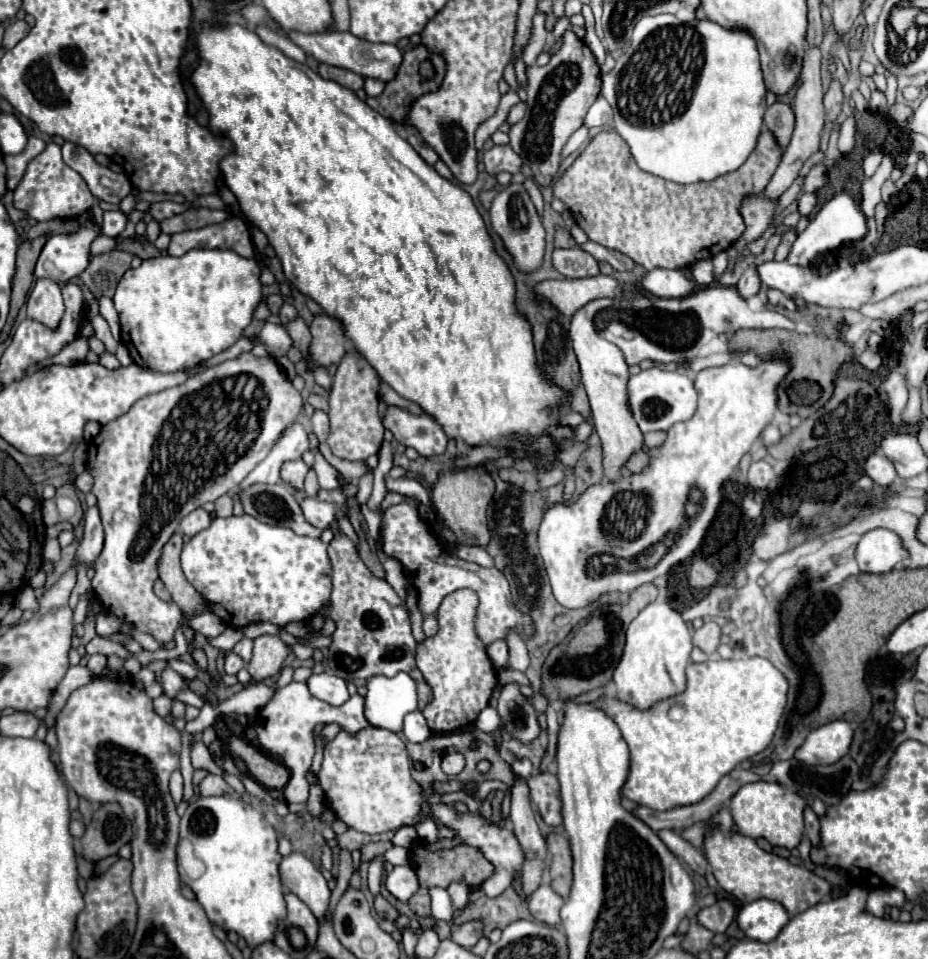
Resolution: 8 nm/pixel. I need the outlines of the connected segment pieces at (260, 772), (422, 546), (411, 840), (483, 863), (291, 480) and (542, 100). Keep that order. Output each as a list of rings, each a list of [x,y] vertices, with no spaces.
[[[230,737],[226,743],[226,749],[228,749],[228,753],[240,757],[246,763],[250,777],[256,783],[260,783],[264,789],[282,789],[288,783],[288,779],[290,779],[288,769],[284,765],[272,761],[270,757],[266,757],[262,751],[252,747],[248,741]]]
[[[406,497],[406,501],[386,509],[382,515],[380,531],[382,531],[384,553],[396,557],[402,563],[406,573],[410,573],[408,577],[410,577],[412,587],[418,591],[418,607],[424,613],[426,637],[432,637],[438,631],[436,613],[438,613],[438,607],[440,607],[444,595],[448,595],[456,589],[464,589],[464,587],[474,589],[480,597],[478,615],[476,615],[476,631],[486,645],[490,645],[498,639],[506,639],[508,629],[514,629],[514,627],[518,627],[524,637],[532,635],[532,621],[530,621],[530,617],[522,615],[514,607],[512,595],[510,595],[510,585],[508,585],[508,579],[504,577],[504,573],[498,571],[496,567],[480,567],[476,563],[468,563],[450,553],[444,553],[440,549],[440,541],[432,535],[426,521],[420,517],[416,497]]]
[[[402,827],[396,831],[396,835],[392,837],[394,846],[401,846],[406,849],[411,849],[418,839],[417,832],[413,827]]]
[[[418,841],[410,855],[412,855],[412,865],[416,867],[416,875],[420,881],[420,889],[408,901],[410,909],[416,915],[430,915],[430,895],[428,895],[430,887],[448,887],[452,881],[466,881],[470,887],[478,887],[494,873],[492,863],[486,861],[478,849],[466,847],[466,845],[458,845],[446,851],[428,851],[426,845]]]
[[[302,459],[288,461],[281,467],[281,480],[293,489],[303,489],[304,478],[308,472],[308,465]]]
[[[570,29],[564,33],[562,49],[556,55],[552,55],[550,63],[544,67],[526,67],[526,77],[528,111],[520,123],[510,125],[510,147],[532,169],[536,183],[540,183],[542,187],[550,187],[552,179],[560,169],[560,153],[566,141],[584,123],[590,105],[600,95],[600,67],[588,45],[582,39],[578,39]]]

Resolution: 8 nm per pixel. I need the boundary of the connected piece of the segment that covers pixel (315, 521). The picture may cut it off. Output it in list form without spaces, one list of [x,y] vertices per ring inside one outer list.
[[[306,497],[306,499],[302,499],[300,507],[304,511],[306,521],[318,529],[328,529],[334,521],[334,511],[336,511],[334,503],[326,503],[326,501]]]

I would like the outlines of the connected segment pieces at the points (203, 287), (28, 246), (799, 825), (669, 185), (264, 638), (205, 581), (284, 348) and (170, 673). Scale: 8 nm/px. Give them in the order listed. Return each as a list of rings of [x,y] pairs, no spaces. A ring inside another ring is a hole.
[[[192,249],[188,251],[186,255],[182,257],[170,257],[170,255],[164,255],[164,257],[156,257],[156,259],[146,259],[142,261],[140,267],[136,269],[128,269],[118,287],[116,287],[116,293],[114,293],[114,307],[120,315],[120,325],[122,325],[122,343],[124,347],[130,351],[130,357],[134,359],[136,365],[144,367],[144,369],[150,369],[150,371],[156,371],[156,373],[176,373],[180,369],[188,369],[188,367],[194,367],[206,359],[210,359],[212,355],[216,353],[222,353],[224,349],[232,347],[244,333],[244,329],[250,325],[252,321],[252,313],[254,309],[258,307],[258,303],[262,301],[262,285],[260,285],[260,267],[254,259],[244,259],[240,257],[238,253],[234,251],[222,251],[222,249]]]
[[[38,237],[38,239],[32,239],[32,241],[24,241],[18,249],[18,257],[16,257],[16,273],[14,273],[14,279],[12,279],[12,299],[10,299],[10,325],[12,321],[16,319],[16,313],[18,309],[24,305],[26,301],[26,295],[32,287],[32,281],[34,281],[34,263],[40,255],[40,249],[44,247],[44,241],[46,237]]]
[[[756,781],[740,787],[740,791],[730,801],[730,811],[734,817],[734,823],[742,835],[748,835],[752,839],[764,837],[770,845],[794,849],[798,847],[804,831],[804,807],[808,801],[800,797],[794,791],[788,791],[786,787],[770,781]]]
[[[764,129],[758,137],[756,149],[740,169],[726,173],[710,183],[680,185],[638,169],[624,139],[620,139],[620,135],[614,131],[602,131],[590,141],[584,153],[554,183],[554,197],[558,197],[568,205],[576,223],[586,231],[588,239],[628,255],[634,263],[642,265],[646,271],[656,267],[680,269],[680,267],[690,267],[698,259],[706,259],[706,253],[714,255],[712,249],[714,245],[718,245],[718,253],[728,249],[742,235],[742,215],[738,211],[740,203],[746,193],[764,191],[764,187],[768,185],[770,177],[774,175],[780,163],[780,157],[782,157],[782,149],[776,143],[776,137],[772,135],[772,131]]]
[[[260,635],[254,639],[254,653],[246,669],[252,679],[266,679],[280,673],[290,647],[278,635]]]
[[[232,515],[232,517],[216,517],[210,527],[206,527],[204,531],[200,531],[198,535],[194,535],[182,549],[182,569],[184,569],[184,575],[186,579],[190,581],[190,585],[202,593],[208,603],[210,603],[210,611],[216,613],[226,625],[230,627],[246,627],[250,623],[260,623],[260,621],[268,621],[268,623],[274,623],[274,625],[288,625],[292,621],[308,621],[312,619],[312,615],[330,599],[330,591],[332,591],[332,581],[330,581],[330,561],[328,561],[328,553],[326,553],[326,545],[320,541],[320,539],[312,539],[312,537],[302,537],[302,535],[296,535],[292,529],[288,527],[272,527],[272,525],[266,525],[250,515]]]
[[[266,323],[264,329],[258,335],[258,341],[262,341],[268,349],[268,353],[278,359],[284,357],[288,353],[288,349],[292,347],[292,339],[286,333],[286,329],[282,325],[274,325],[274,323]]]
[[[166,665],[164,673],[162,673],[162,687],[164,687],[164,693],[168,697],[174,697],[184,687],[184,679],[172,667]]]

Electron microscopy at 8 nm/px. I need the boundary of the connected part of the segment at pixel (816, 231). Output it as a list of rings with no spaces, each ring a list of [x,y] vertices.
[[[838,193],[834,195],[828,203],[824,203],[824,207],[816,213],[816,217],[810,221],[810,225],[806,227],[804,233],[798,235],[798,239],[792,245],[792,251],[788,255],[788,263],[798,265],[798,267],[808,267],[810,261],[824,251],[832,251],[844,243],[850,241],[858,241],[868,233],[868,223],[864,213],[860,213],[858,203],[854,203],[854,199],[850,197],[850,193]]]

